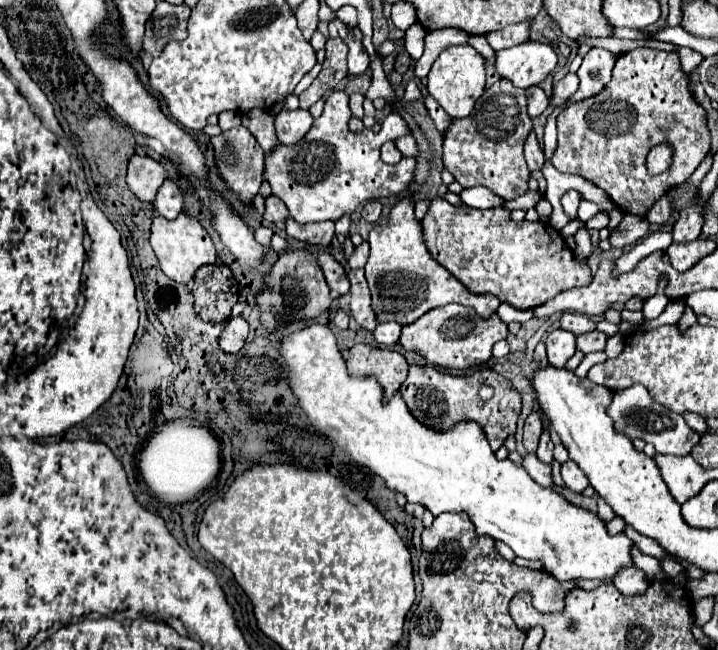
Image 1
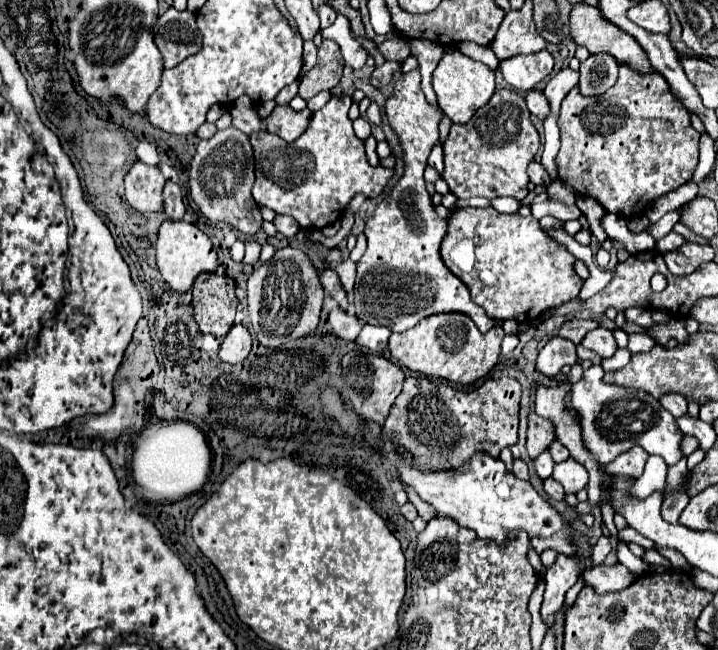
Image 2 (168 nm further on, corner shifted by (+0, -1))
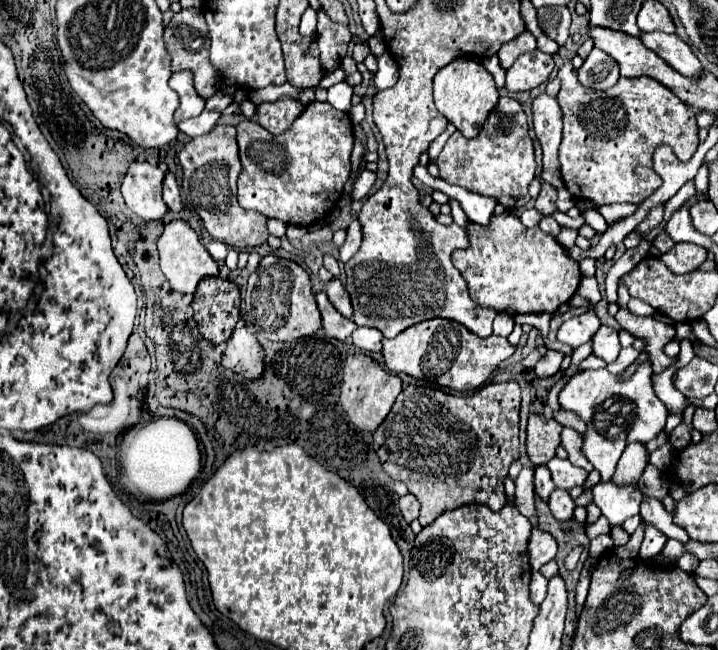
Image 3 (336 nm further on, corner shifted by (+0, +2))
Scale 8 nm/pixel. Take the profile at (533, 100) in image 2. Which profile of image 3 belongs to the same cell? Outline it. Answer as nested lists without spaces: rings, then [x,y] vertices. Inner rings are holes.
[[[540,94],[532,102],[534,114],[534,132],[542,144],[544,152],[544,170],[542,178],[556,188],[562,188],[560,166],[558,166],[558,146],[562,140],[562,112],[556,98],[548,94]]]

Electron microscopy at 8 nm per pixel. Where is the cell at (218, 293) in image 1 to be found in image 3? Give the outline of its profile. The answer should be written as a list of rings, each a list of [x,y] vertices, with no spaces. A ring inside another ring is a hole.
[[[220,276],[200,280],[194,292],[192,310],[198,330],[206,340],[212,344],[226,342],[240,318],[238,286]]]

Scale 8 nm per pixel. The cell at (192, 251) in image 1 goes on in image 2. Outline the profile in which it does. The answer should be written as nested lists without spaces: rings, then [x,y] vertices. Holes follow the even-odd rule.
[[[164,221],[162,223],[158,241],[156,241],[156,263],[158,263],[158,269],[164,281],[174,291],[180,291],[180,293],[188,291],[200,273],[206,273],[206,271],[214,273],[218,267],[212,241],[194,223],[186,223],[186,221]]]

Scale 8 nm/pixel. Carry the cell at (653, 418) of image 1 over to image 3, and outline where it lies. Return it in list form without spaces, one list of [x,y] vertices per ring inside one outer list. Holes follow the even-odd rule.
[[[642,364],[638,372],[624,382],[614,382],[614,374],[608,370],[582,370],[560,390],[560,406],[568,412],[576,412],[584,420],[586,432],[582,452],[606,482],[612,478],[624,448],[632,442],[646,444],[654,440],[668,420],[668,410],[652,388],[650,364]]]

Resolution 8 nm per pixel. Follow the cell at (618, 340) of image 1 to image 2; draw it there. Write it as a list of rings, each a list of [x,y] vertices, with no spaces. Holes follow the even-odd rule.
[[[618,349],[612,357],[602,359],[602,367],[604,367],[604,371],[622,369],[622,367],[626,367],[630,363],[630,357],[632,357],[632,353],[628,349]]]

